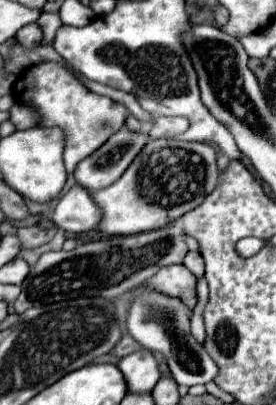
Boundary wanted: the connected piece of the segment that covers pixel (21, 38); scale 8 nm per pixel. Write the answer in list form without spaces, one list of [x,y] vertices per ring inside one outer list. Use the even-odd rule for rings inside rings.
[[[36,23],[28,25],[28,27],[22,27],[18,33],[16,33],[16,39],[18,43],[24,47],[24,49],[34,49],[38,45],[38,41],[42,39],[42,31]]]

